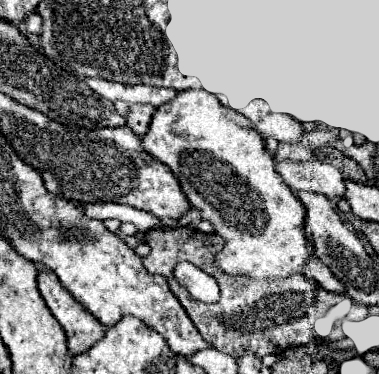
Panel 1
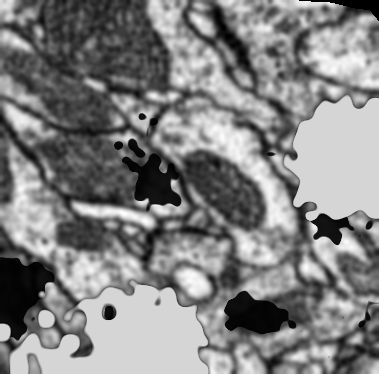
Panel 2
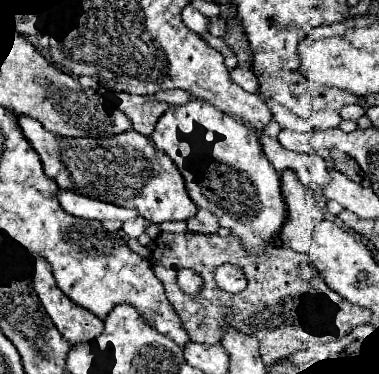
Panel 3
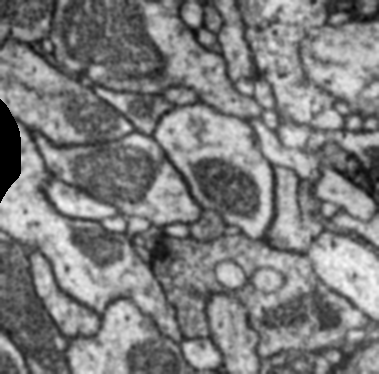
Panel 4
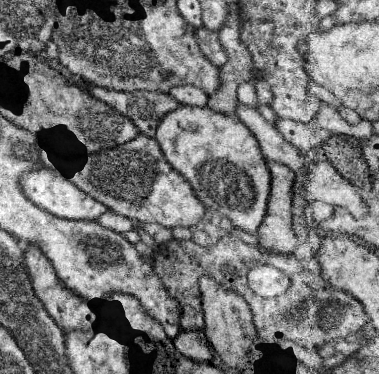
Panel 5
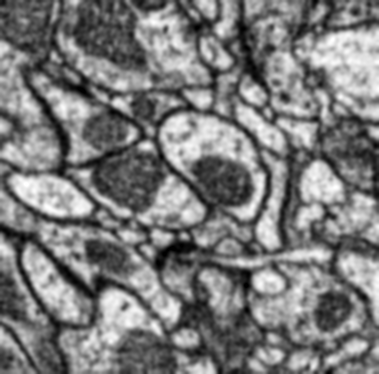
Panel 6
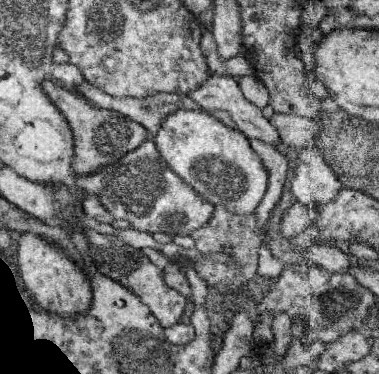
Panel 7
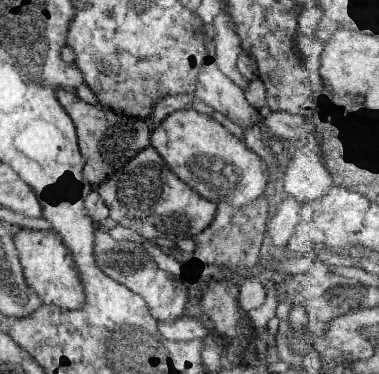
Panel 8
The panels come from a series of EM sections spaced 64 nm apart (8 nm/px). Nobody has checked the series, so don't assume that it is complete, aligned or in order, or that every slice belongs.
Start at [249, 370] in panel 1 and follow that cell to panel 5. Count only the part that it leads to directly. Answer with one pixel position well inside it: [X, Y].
[229, 325]

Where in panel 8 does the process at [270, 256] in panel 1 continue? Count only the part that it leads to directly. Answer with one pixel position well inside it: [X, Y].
[204, 154]

